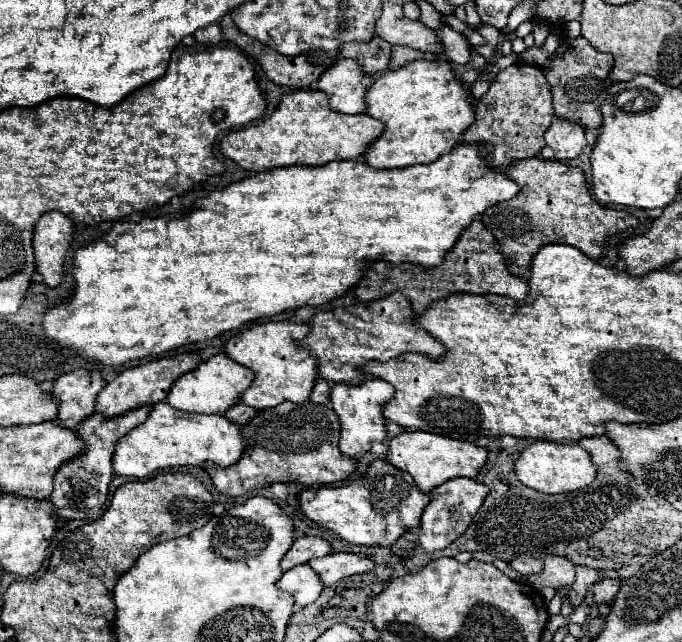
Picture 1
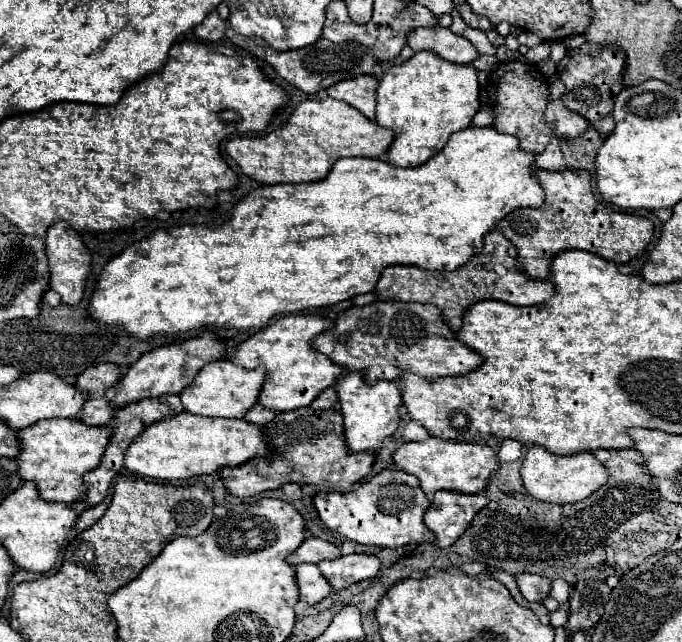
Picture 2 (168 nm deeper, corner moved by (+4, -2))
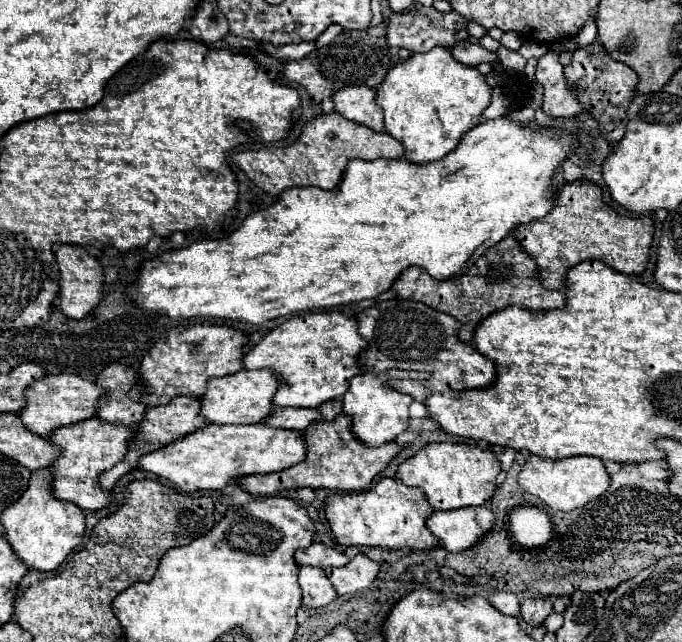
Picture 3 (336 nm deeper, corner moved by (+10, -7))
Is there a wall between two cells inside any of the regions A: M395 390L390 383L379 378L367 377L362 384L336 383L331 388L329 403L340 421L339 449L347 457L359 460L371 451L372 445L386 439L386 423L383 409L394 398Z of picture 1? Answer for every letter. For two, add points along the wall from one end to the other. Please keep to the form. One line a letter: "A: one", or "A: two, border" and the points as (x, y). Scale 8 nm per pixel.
A: one

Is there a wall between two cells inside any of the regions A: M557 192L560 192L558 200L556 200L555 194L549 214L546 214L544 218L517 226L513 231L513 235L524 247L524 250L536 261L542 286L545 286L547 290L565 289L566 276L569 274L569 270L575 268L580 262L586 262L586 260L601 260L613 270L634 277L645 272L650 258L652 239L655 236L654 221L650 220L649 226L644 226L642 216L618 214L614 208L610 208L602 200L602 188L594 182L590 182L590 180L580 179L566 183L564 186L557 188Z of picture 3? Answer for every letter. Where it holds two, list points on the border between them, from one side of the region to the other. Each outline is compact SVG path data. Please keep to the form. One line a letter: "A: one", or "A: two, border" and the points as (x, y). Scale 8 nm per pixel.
A: one

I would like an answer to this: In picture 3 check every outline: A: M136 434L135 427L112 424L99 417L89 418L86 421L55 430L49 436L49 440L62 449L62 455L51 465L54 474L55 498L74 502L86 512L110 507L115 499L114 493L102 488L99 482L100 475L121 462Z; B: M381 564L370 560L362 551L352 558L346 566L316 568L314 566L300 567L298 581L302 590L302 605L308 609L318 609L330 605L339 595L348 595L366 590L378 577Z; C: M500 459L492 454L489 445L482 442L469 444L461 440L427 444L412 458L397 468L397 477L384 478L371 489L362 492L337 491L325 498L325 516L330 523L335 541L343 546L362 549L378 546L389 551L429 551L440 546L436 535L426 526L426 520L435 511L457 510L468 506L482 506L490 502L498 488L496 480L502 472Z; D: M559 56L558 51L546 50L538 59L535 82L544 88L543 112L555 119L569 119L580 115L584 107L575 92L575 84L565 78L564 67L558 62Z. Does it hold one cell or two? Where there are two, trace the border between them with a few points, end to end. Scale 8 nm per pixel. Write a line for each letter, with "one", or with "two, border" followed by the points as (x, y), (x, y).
A: one
B: two, border (324, 569), (323, 571), (327, 578), (339, 594)
C: two, border (397, 476), (407, 485), (418, 487), (435, 510)
D: one

